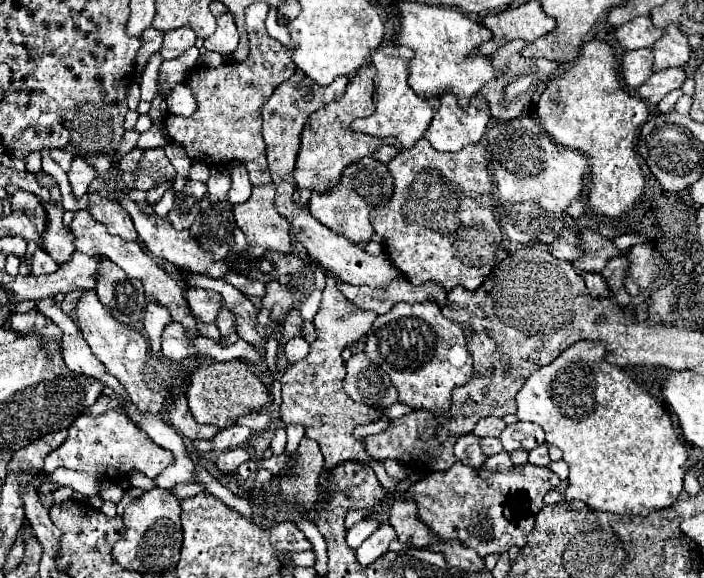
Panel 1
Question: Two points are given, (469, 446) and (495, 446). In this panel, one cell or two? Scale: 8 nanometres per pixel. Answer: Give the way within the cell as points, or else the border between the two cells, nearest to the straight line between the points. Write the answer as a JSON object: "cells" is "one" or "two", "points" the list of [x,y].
{"cells":"two","points":[[480,438],[482,452],[488,458]]}

